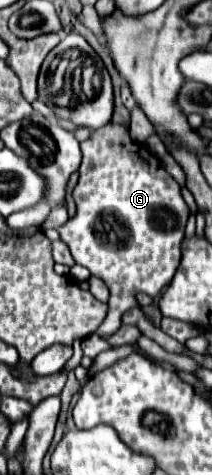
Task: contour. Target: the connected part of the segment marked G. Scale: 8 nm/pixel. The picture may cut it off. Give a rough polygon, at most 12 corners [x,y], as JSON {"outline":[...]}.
{"outline":[[129,124],[81,142],[59,228],[109,286],[105,338],[181,260],[181,186]]}

